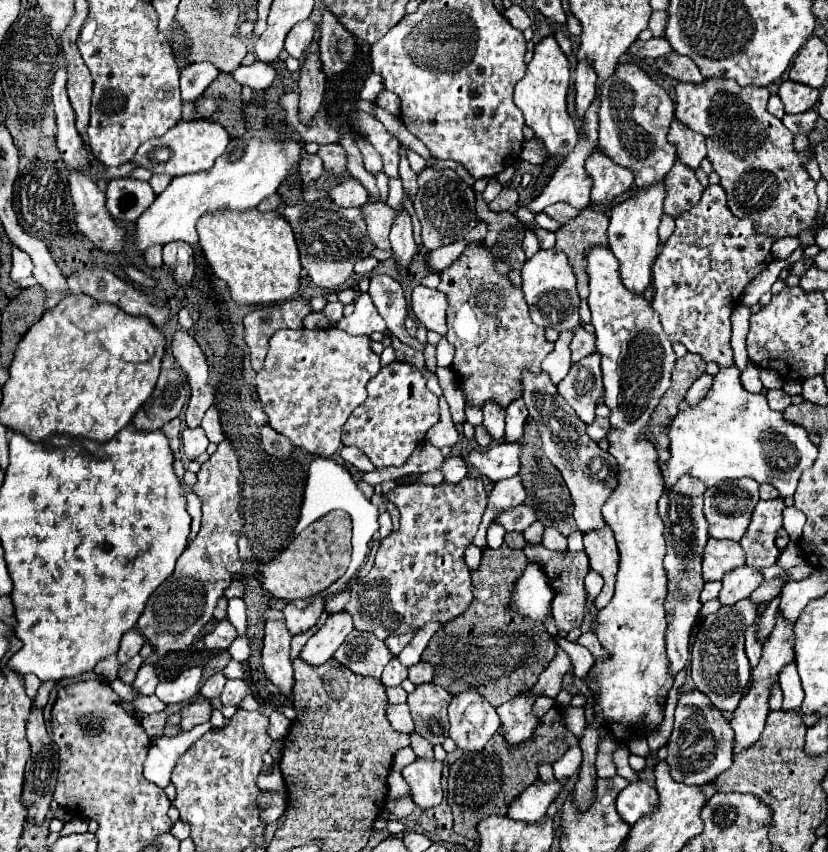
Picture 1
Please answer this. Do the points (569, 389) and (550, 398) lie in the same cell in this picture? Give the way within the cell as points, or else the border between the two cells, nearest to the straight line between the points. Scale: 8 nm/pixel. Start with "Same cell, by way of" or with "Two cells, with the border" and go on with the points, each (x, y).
Two cells, with the border (557, 385), (558, 393), (570, 404), (576, 415), (587, 424)

